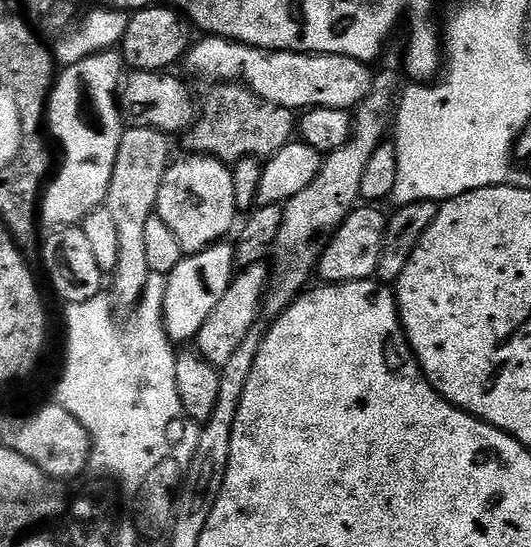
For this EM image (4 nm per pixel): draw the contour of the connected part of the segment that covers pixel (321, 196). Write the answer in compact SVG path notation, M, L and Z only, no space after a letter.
M377 72L373 78L373 88L367 98L358 104L353 116L353 137L339 150L328 153L322 159L319 174L315 182L304 190L299 190L295 198L285 201L283 205L283 226L279 226L279 238L275 245L275 259L269 286L265 289L263 308L270 317L276 318L293 305L293 301L310 287L309 275L315 272L315 252L309 247L320 232L329 234L343 223L361 200L359 182L363 182L363 173L367 171L367 162L371 154L386 139L395 119L395 93L397 76L393 72Z

